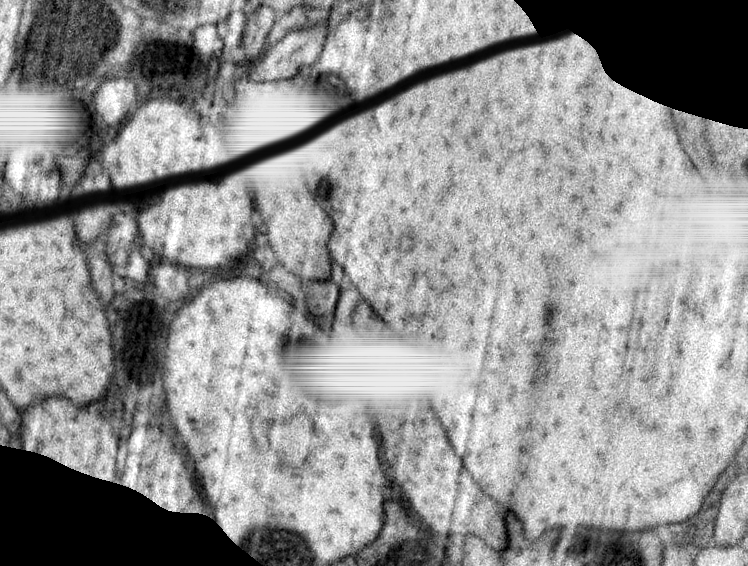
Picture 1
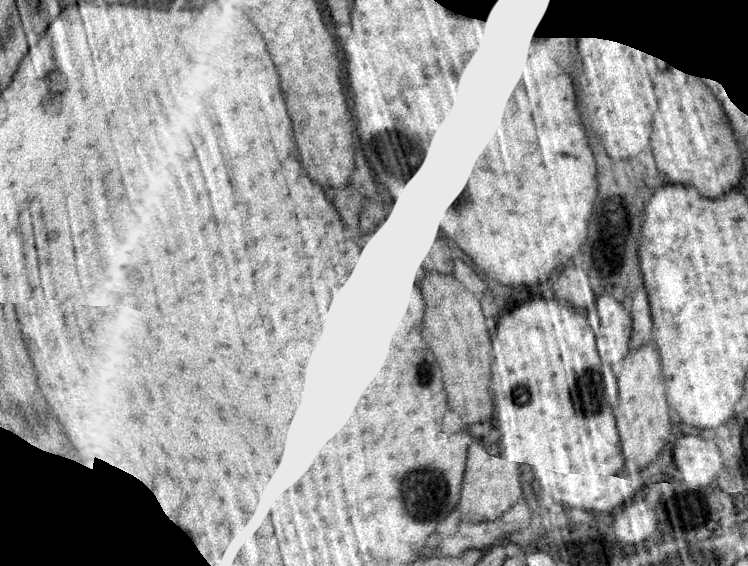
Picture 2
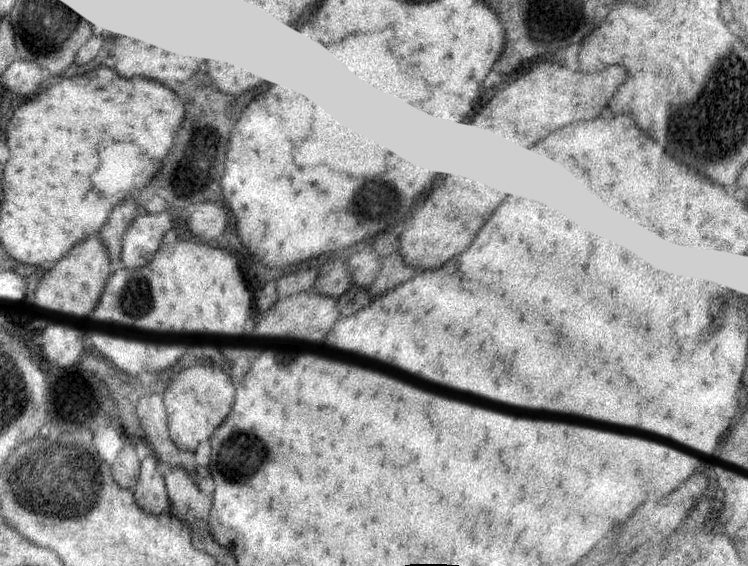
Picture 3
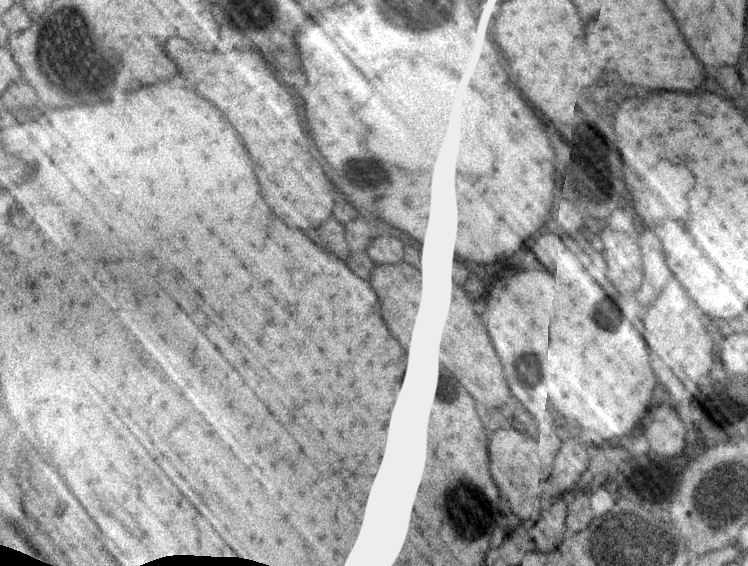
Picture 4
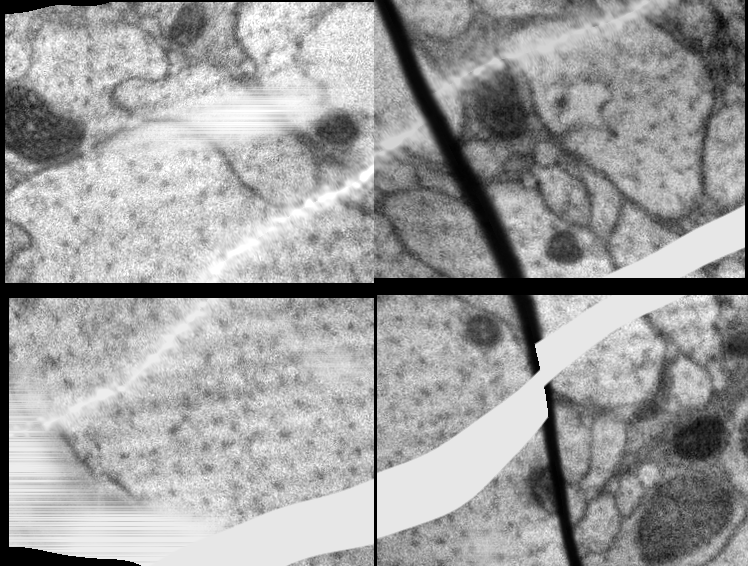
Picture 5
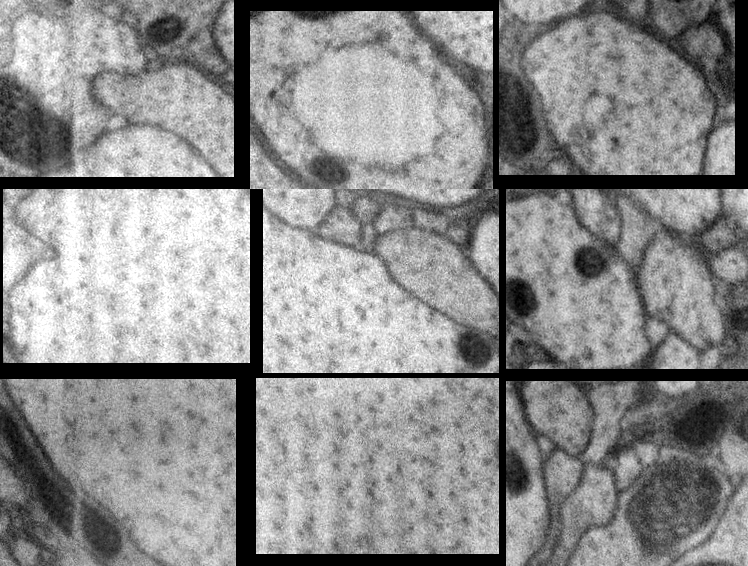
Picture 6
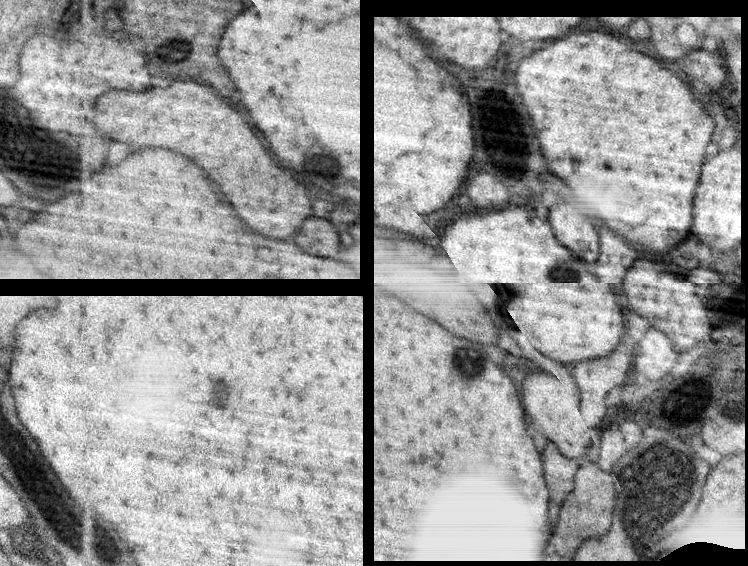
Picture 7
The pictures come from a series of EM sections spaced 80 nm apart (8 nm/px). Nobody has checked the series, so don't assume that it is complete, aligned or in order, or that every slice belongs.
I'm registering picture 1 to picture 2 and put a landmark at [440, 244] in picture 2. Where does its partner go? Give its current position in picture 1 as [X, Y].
[321, 316]

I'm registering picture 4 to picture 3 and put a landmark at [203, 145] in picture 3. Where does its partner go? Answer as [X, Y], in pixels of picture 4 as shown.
[591, 144]

